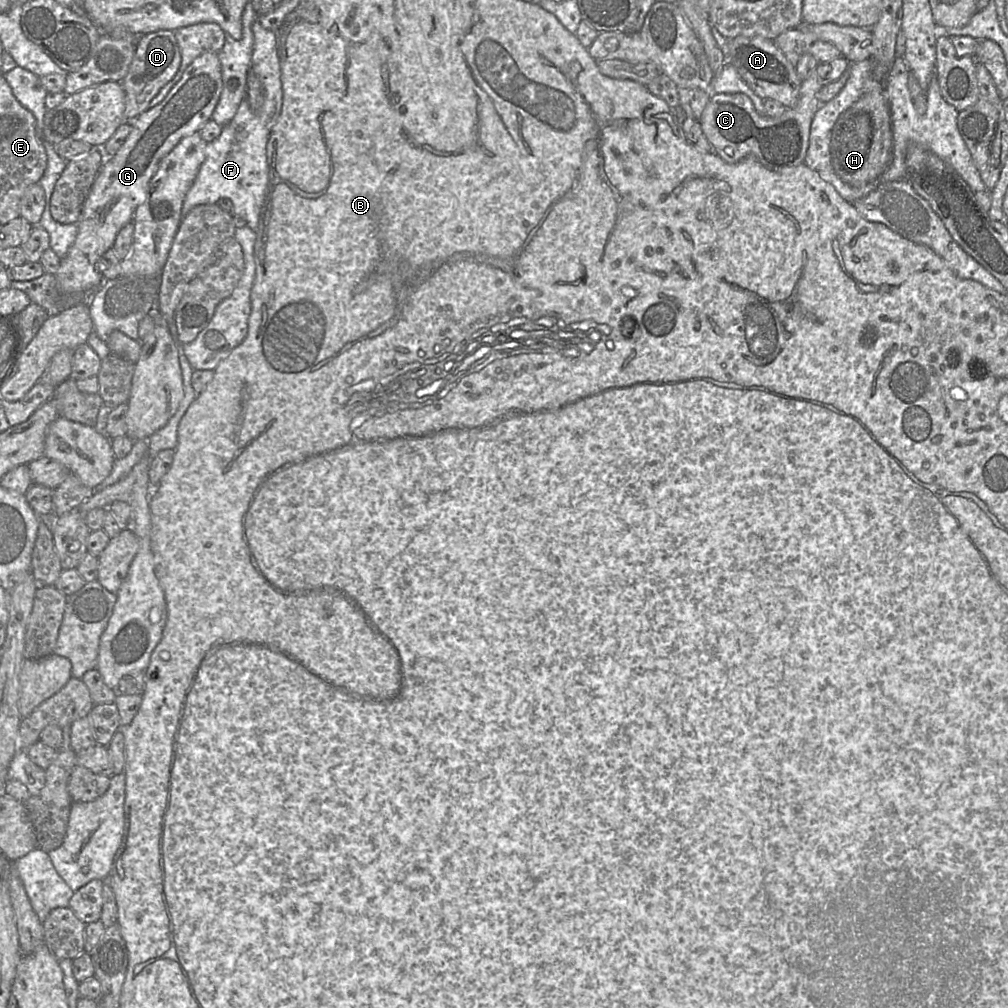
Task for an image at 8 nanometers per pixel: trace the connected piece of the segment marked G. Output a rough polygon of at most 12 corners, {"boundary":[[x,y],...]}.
{"boundary":[[217,53],[195,58],[132,121],[84,202],[55,277],[105,281],[99,259],[133,221],[160,161],[212,116]]}

